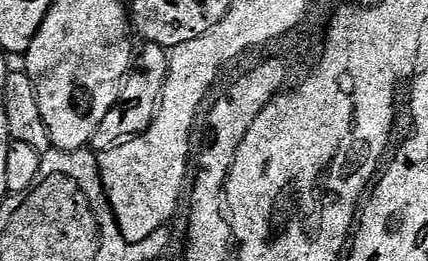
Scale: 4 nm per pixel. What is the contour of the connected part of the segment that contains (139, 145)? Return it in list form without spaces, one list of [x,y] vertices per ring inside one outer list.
[[[220,22],[197,40],[174,47],[169,54],[170,72],[163,83],[163,96],[150,128],[131,141],[98,155],[103,186],[119,231],[127,242],[144,245],[155,236],[159,222],[173,219],[191,166],[193,137],[205,98],[223,68],[241,59],[241,50],[227,46],[223,54],[223,26]]]

